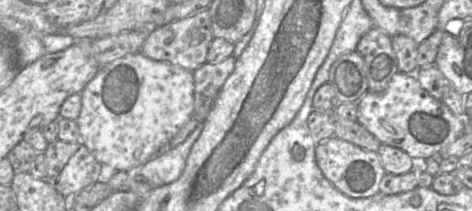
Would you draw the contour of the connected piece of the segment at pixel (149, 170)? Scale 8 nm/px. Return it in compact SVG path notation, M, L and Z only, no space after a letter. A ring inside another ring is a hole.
M199 124L182 143L145 163L135 172L147 178L154 187L175 182L182 175L191 148L199 138L203 127L203 124Z

